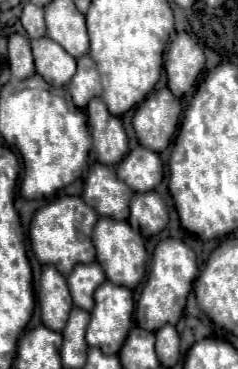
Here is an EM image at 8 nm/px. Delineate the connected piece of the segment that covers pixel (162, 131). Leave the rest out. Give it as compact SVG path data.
M161 88L149 94L137 110L133 116L133 128L139 144L151 148L153 152L163 152L177 130L181 112L179 100L169 88Z

